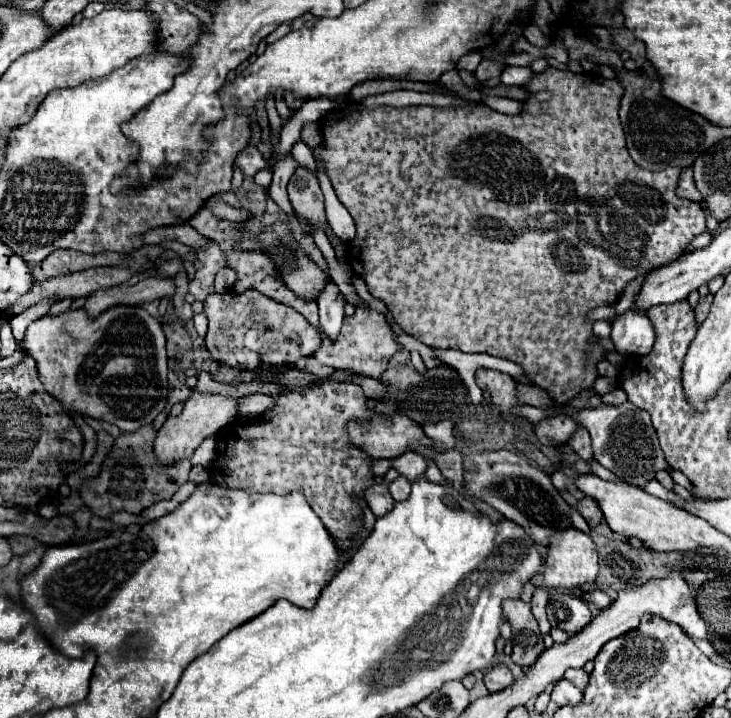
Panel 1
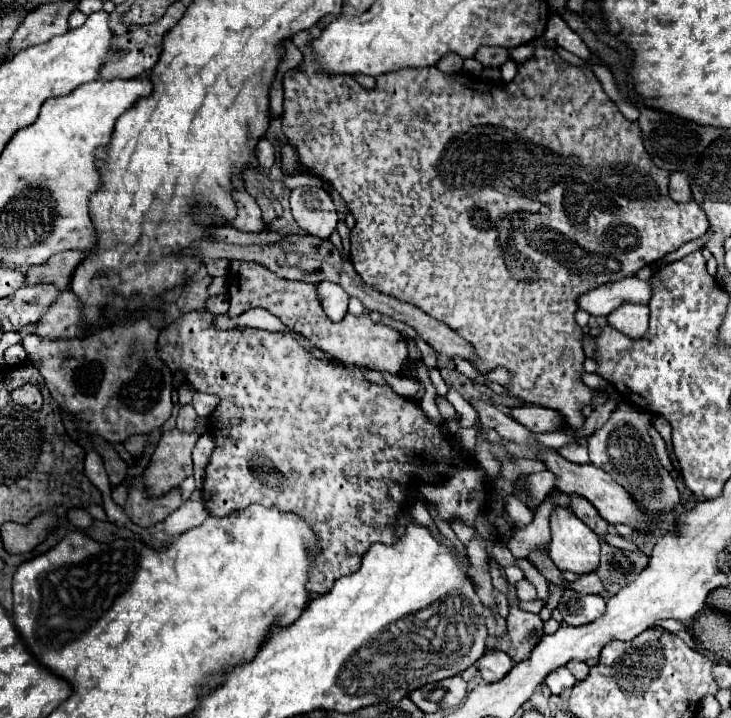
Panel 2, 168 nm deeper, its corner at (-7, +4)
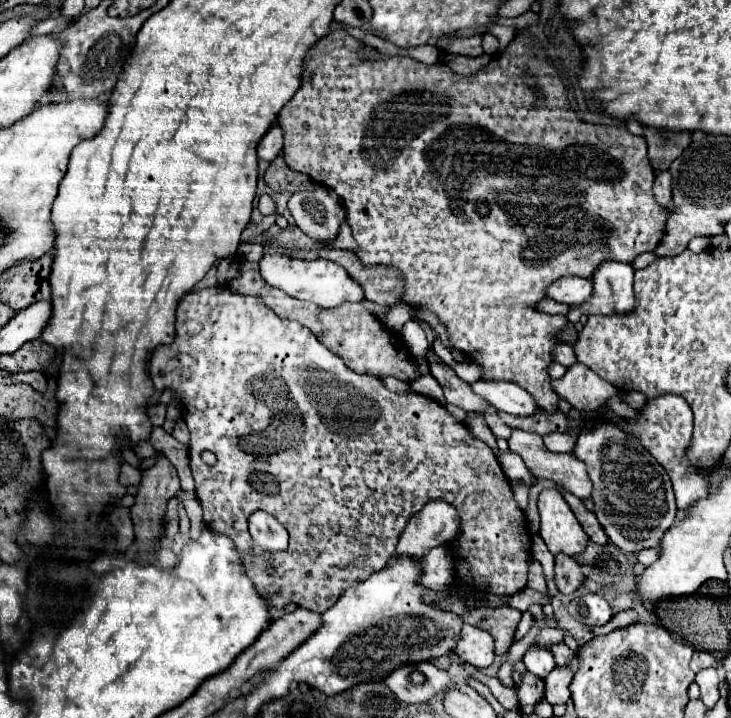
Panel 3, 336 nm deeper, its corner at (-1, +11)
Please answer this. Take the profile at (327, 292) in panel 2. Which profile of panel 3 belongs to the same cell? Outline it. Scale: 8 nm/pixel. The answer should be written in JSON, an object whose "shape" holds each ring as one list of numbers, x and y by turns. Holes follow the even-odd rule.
{"shape":[[263,240,259,244,263,246,263,258,259,260,259,270,261,270,263,280,267,284,271,284,273,288,283,290,285,294,289,294,297,300,313,302,321,308,333,308,343,302,361,302,363,300,361,286,355,284,351,280,351,276,347,274,347,270,341,268,339,264,335,264,331,260,323,260,323,258,317,258,317,260,293,258,291,250,287,250,277,240]]}

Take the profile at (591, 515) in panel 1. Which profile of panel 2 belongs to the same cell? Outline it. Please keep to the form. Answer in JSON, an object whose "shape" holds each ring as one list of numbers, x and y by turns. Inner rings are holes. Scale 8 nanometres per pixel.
{"shape":[[571,495,571,511,573,511,591,531,595,531,595,533,599,535,599,539,605,537,605,533,607,533,607,521,595,511,595,507,593,507,587,499,583,499,581,495]]}

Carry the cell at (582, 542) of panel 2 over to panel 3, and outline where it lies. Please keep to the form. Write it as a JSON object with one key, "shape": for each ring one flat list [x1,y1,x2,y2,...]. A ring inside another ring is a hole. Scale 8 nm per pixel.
{"shape":[[541,490,537,506,541,514,539,536,545,540,551,554,561,552,575,556,587,546,589,536,585,536,569,504,565,504,563,496,557,490]]}

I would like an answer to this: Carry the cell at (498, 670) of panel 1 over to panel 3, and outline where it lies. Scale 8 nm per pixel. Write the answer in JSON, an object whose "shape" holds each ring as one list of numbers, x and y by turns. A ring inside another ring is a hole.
{"shape":[[463,624,455,652,461,660,473,664,479,670,489,668,495,658,493,638,489,632,481,630,481,628,475,628,471,624]]}

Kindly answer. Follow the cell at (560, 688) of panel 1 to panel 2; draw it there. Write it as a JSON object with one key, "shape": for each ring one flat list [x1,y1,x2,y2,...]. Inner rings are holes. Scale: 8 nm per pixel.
{"shape":[[559,667,557,671,553,671,553,673,545,679,545,683,549,685,549,689,551,689,553,695,559,695,559,693,571,689,571,687,577,683,577,679,571,675,571,671,569,671,567,667]]}

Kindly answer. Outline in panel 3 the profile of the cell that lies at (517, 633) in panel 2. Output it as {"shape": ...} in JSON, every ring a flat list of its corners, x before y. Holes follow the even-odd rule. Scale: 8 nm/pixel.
{"shape":[[497,606,497,608,475,608,473,612,461,610,463,622,473,624,481,630,487,630,495,640,495,654,501,656,513,644,513,634,521,620,521,612,511,606]]}

